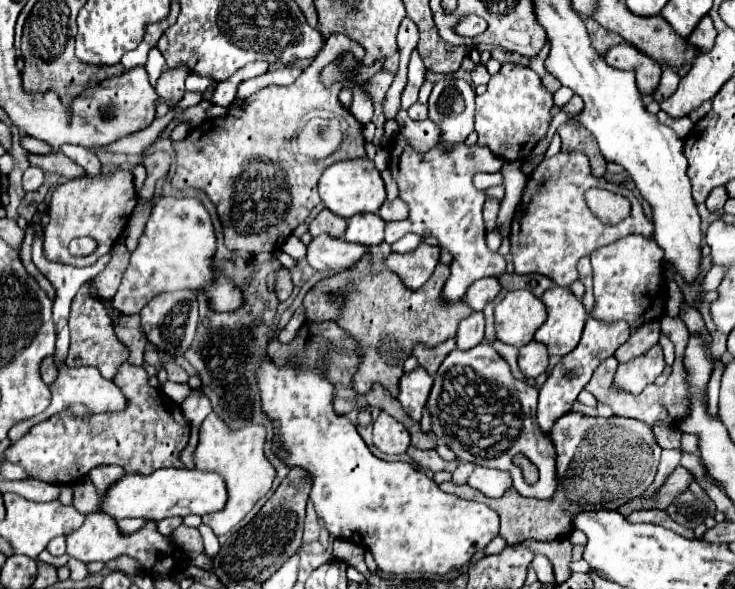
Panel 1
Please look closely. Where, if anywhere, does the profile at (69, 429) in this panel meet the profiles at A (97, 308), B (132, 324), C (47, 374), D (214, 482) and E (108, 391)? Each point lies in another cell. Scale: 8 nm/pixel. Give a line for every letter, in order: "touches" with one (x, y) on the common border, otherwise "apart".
A: touches (118, 369)
B: touches (133, 364)
C: apart
D: touches (154, 471)
E: touches (80, 416)

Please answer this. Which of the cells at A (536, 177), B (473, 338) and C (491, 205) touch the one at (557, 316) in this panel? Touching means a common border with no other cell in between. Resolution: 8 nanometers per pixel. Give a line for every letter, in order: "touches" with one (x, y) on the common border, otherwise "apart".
A: touches (561, 286)
B: apart
C: apart

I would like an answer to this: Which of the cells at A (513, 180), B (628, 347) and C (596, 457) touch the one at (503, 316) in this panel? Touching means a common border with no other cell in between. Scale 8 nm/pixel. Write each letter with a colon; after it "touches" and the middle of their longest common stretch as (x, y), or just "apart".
A: apart
B: apart
C: apart

